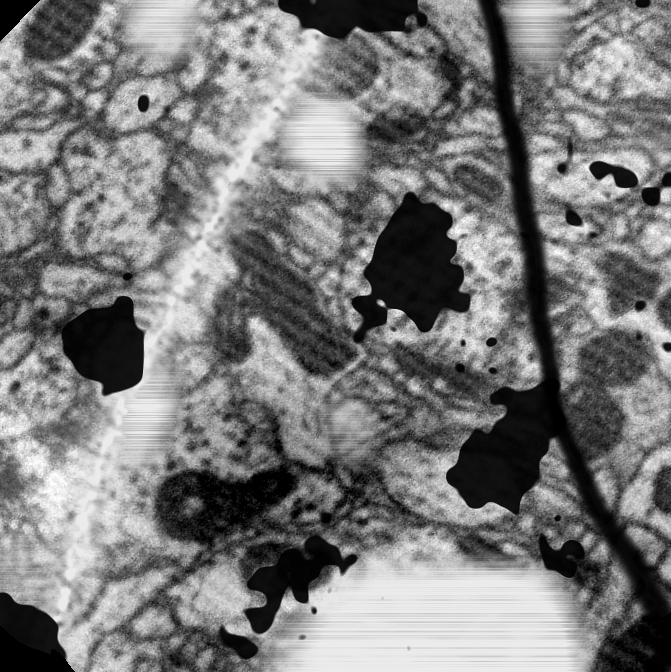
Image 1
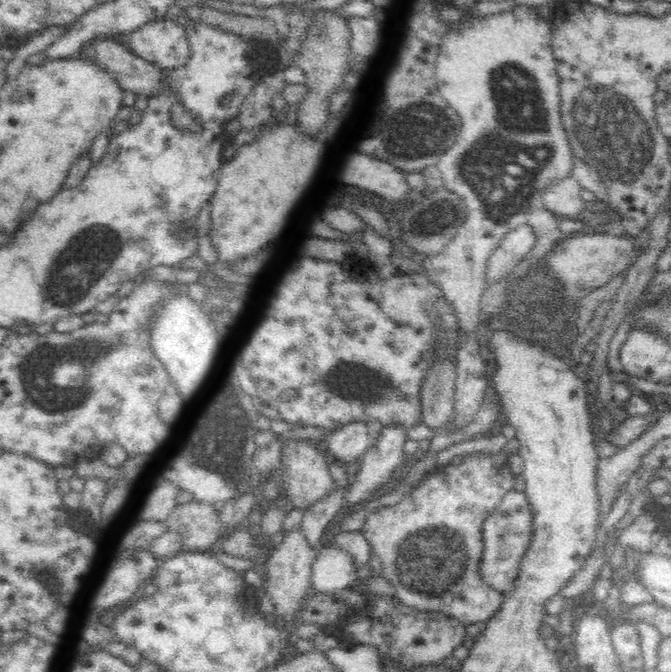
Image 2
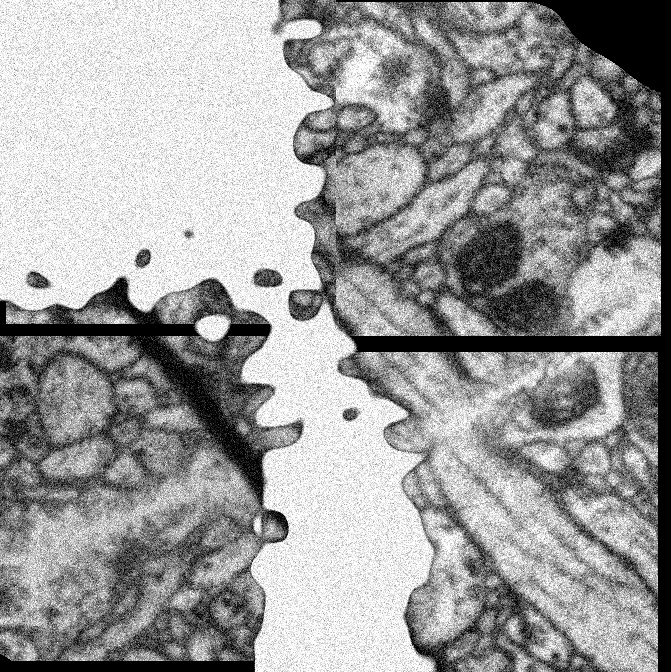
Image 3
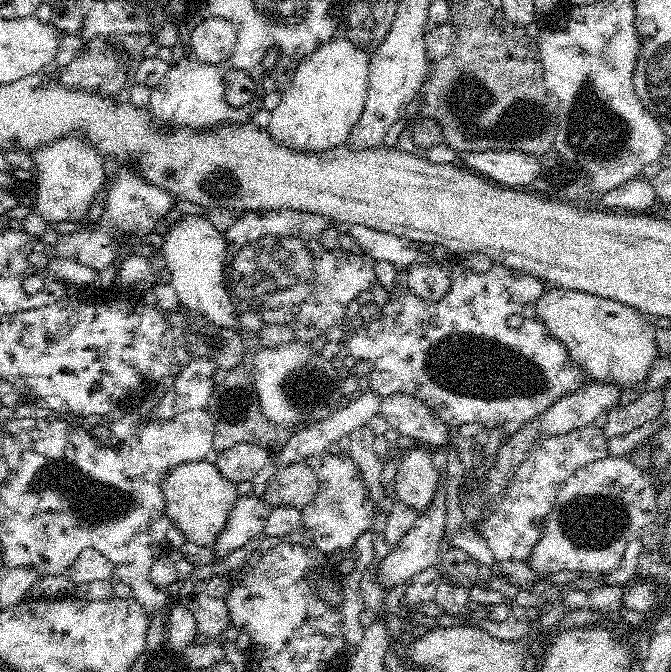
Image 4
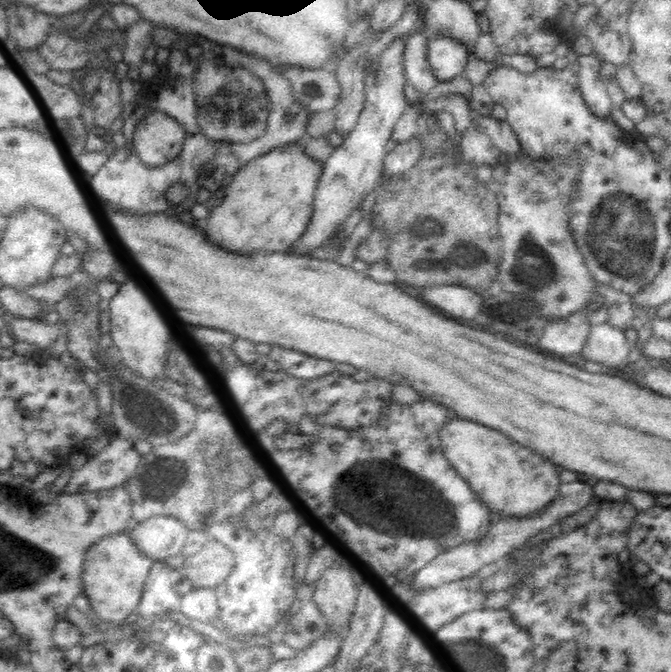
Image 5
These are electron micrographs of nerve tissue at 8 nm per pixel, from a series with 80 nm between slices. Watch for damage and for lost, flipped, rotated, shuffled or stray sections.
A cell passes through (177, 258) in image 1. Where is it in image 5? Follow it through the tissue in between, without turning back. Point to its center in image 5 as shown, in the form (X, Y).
(211, 567)

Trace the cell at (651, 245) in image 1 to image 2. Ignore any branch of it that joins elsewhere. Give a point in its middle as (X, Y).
(564, 198)

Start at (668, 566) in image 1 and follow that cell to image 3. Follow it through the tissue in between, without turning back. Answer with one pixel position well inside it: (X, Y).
(592, 107)

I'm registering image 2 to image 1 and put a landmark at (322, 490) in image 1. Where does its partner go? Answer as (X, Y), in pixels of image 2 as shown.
(163, 297)

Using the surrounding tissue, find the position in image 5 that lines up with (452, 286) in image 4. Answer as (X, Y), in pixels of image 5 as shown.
(372, 408)

